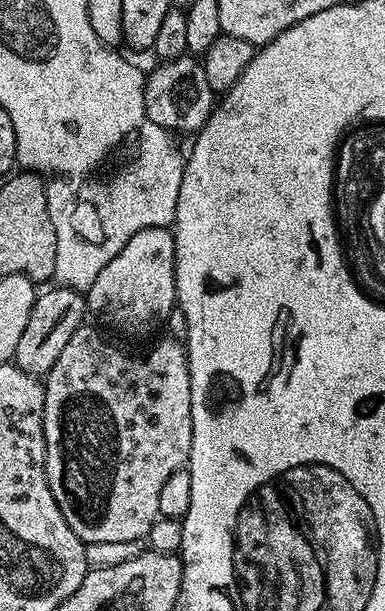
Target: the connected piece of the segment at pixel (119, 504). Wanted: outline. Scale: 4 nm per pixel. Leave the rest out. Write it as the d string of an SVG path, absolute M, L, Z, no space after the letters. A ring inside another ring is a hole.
M82 327L71 335L67 347L55 359L55 367L43 378L45 386L45 406L43 407L43 439L45 440L45 474L51 487L51 495L55 495L55 503L59 503L59 511L63 511L63 519L67 519L67 527L79 535L86 545L95 543L127 543L148 538L151 527L159 516L159 494L163 491L163 483L180 469L186 468L191 451L191 379L189 378L189 354L185 352L180 340L164 339L150 353L124 353L116 349L109 341L104 341L93 329Z

